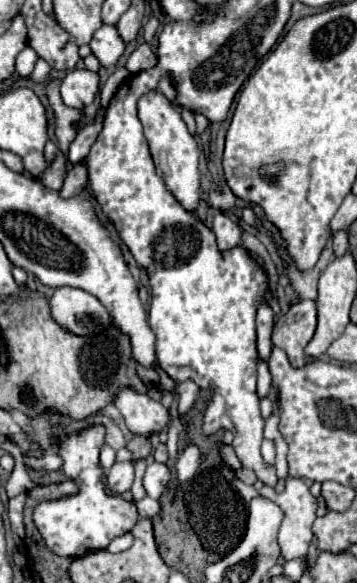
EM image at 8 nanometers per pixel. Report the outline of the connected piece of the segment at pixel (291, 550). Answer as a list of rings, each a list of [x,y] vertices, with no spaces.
[[[288,476],[286,486],[284,486],[284,492],[274,492],[274,490],[268,488],[268,486],[262,486],[258,492],[260,492],[264,498],[270,498],[272,502],[280,504],[280,508],[284,508],[286,518],[284,518],[284,522],[282,522],[282,526],[280,526],[280,532],[278,532],[278,544],[280,544],[280,548],[282,548],[282,558],[284,558],[284,562],[306,556],[308,546],[310,546],[310,542],[312,542],[312,538],[314,538],[314,534],[312,534],[312,522],[316,520],[316,510],[318,510],[316,498],[310,494],[308,484],[306,484],[304,480],[300,480],[300,478],[290,478],[290,476]]]

